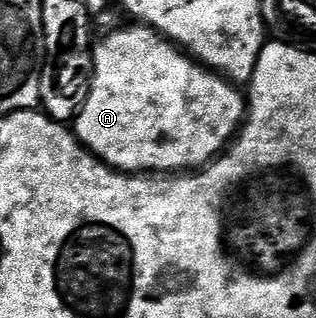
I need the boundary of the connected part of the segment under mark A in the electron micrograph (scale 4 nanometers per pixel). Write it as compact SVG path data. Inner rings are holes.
M131 23L131 26L120 27L110 30L103 38L98 38L94 46L95 54L95 76L91 78L91 90L89 99L83 104L83 109L78 117L73 121L73 132L79 138L79 142L88 149L91 154L100 161L104 161L113 169L118 169L120 173L130 173L132 175L143 175L148 171L170 171L172 174L179 175L184 171L199 171L211 164L216 157L222 154L223 150L235 140L247 112L247 101L239 94L240 86L227 80L226 77L209 69L205 65L199 64L173 41L167 40L162 33L151 28L150 25L142 23Z

